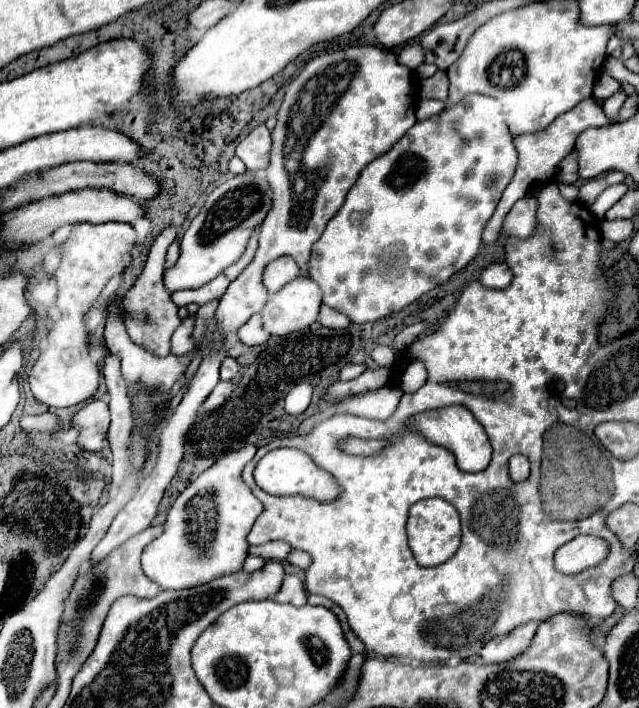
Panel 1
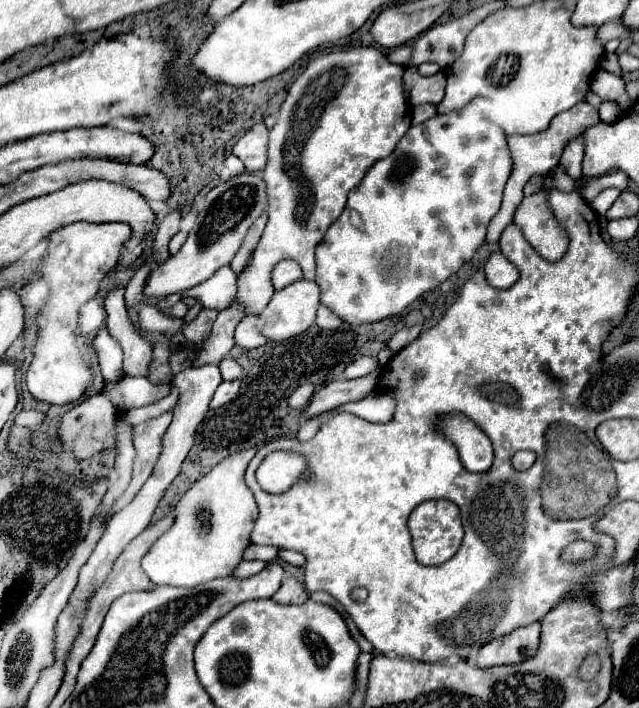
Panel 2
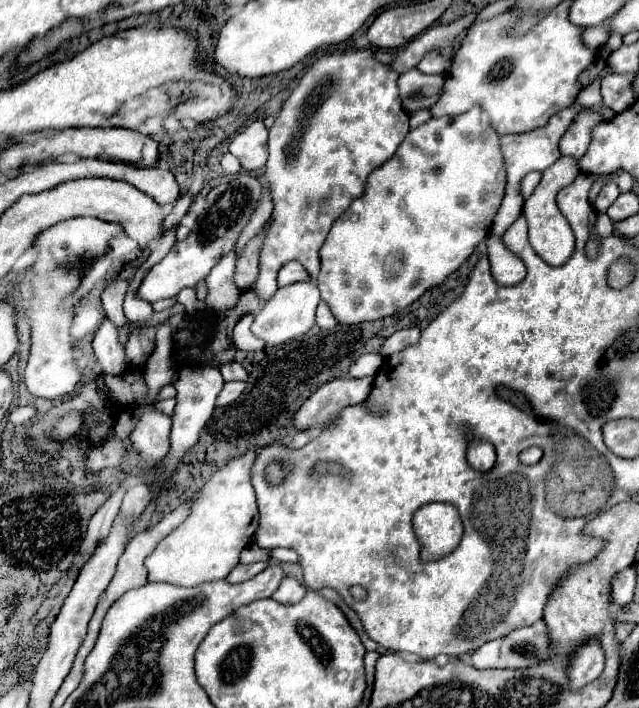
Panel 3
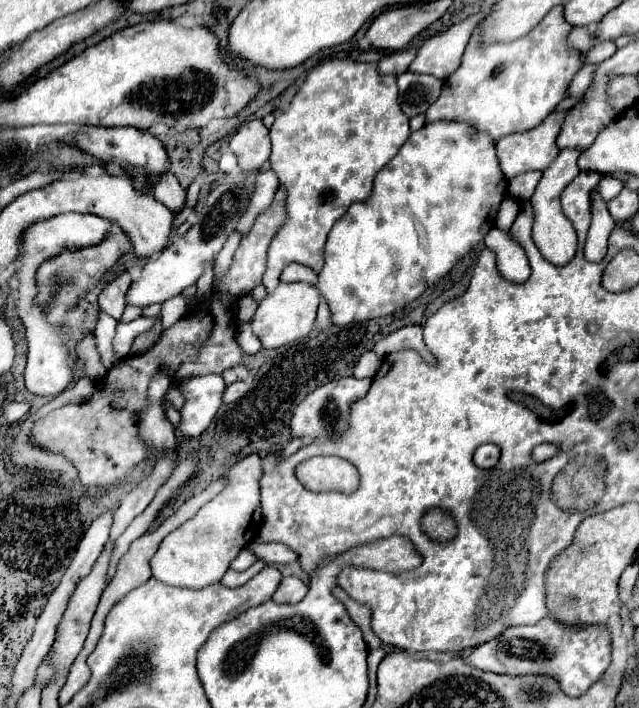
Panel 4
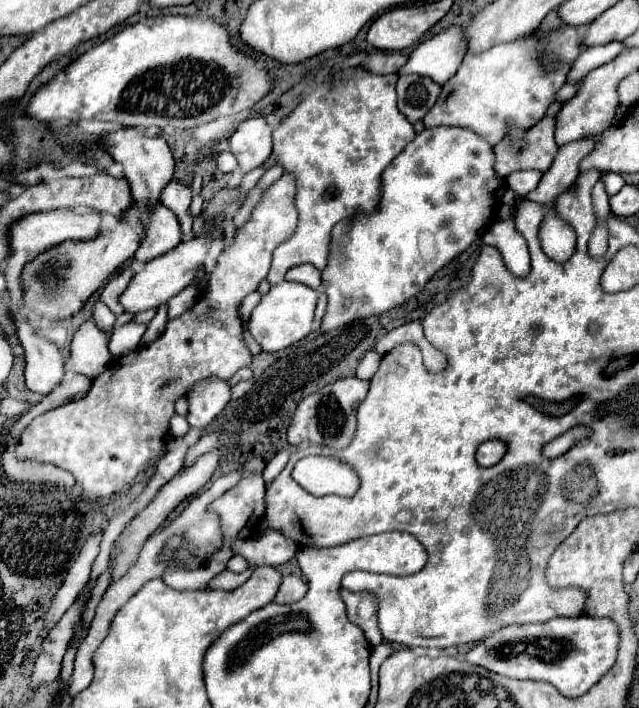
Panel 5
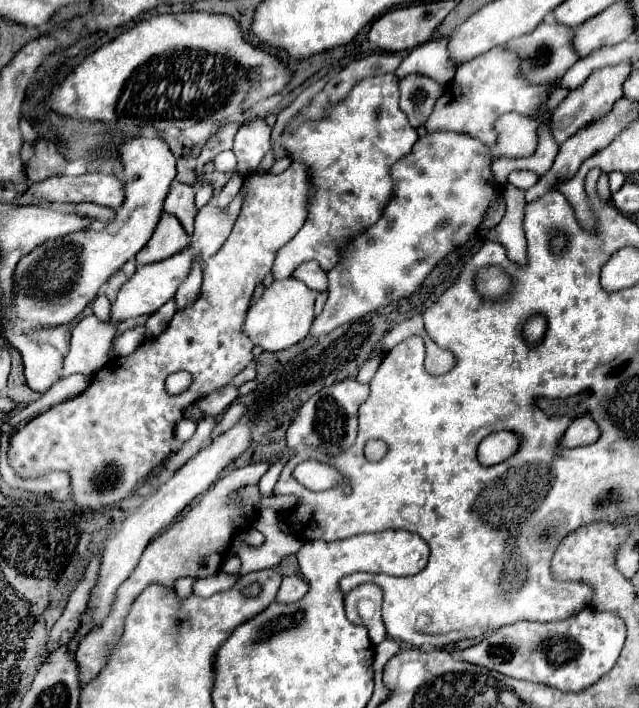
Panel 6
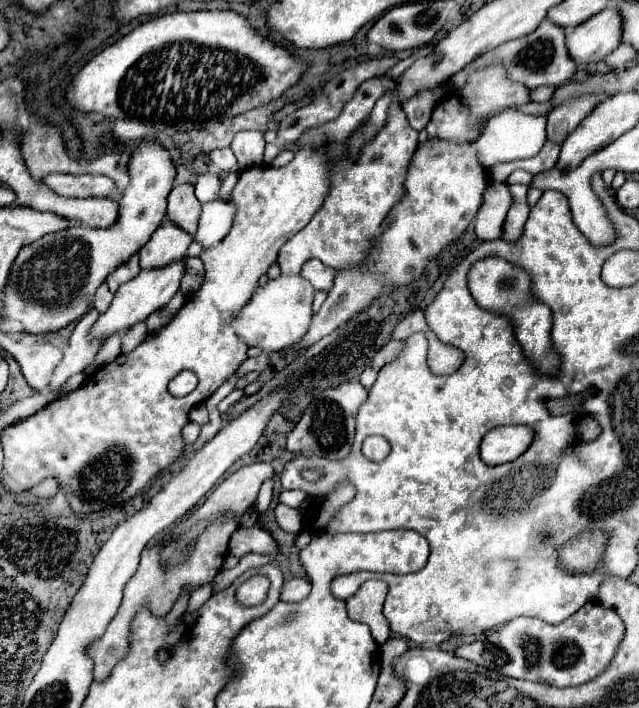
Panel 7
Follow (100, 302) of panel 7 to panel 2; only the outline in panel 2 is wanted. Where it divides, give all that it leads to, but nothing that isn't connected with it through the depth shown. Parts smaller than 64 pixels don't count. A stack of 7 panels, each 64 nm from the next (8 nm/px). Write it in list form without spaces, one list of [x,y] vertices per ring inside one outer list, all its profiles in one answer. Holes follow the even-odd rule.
[[[102,326],[98,336],[94,338],[94,350],[98,354],[98,362],[100,362],[104,380],[108,380],[108,382],[120,380],[124,376],[122,348],[120,348],[120,344],[116,344],[116,340],[112,340],[112,336],[108,336],[106,326]]]

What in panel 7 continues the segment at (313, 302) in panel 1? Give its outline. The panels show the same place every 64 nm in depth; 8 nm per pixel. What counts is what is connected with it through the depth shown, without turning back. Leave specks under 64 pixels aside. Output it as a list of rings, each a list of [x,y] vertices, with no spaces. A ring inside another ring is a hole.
[[[278,276],[274,280],[268,280],[266,286],[260,286],[248,304],[234,316],[232,328],[236,330],[236,336],[244,340],[248,346],[258,346],[266,352],[280,352],[296,340],[304,336],[304,332],[310,326],[312,320],[312,300],[314,300],[314,288],[304,280],[302,276]]]

